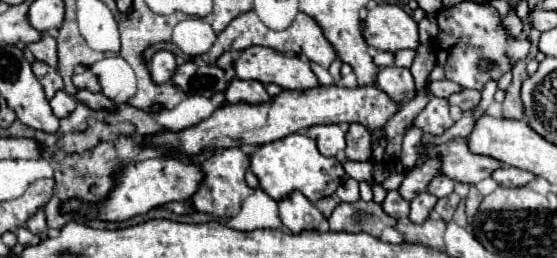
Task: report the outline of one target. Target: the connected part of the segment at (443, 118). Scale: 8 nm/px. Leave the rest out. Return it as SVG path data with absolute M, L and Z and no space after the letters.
M436 96L430 98L428 106L412 122L414 128L420 128L420 130L424 130L426 134L432 134L432 136L444 134L452 124L454 124L454 120L448 114L446 100L436 98Z

